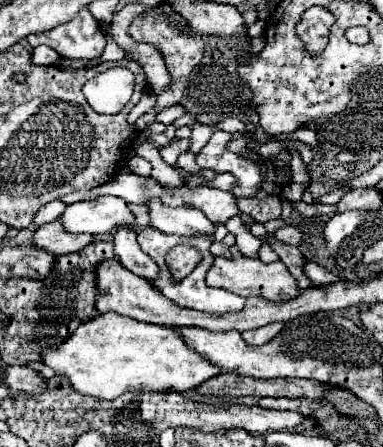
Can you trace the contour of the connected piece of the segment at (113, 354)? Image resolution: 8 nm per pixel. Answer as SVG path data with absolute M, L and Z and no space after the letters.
M115 312L95 316L87 324L81 324L61 346L43 350L43 364L51 366L59 376L67 376L79 394L105 400L133 390L185 392L221 374L221 368L191 350L179 332Z

